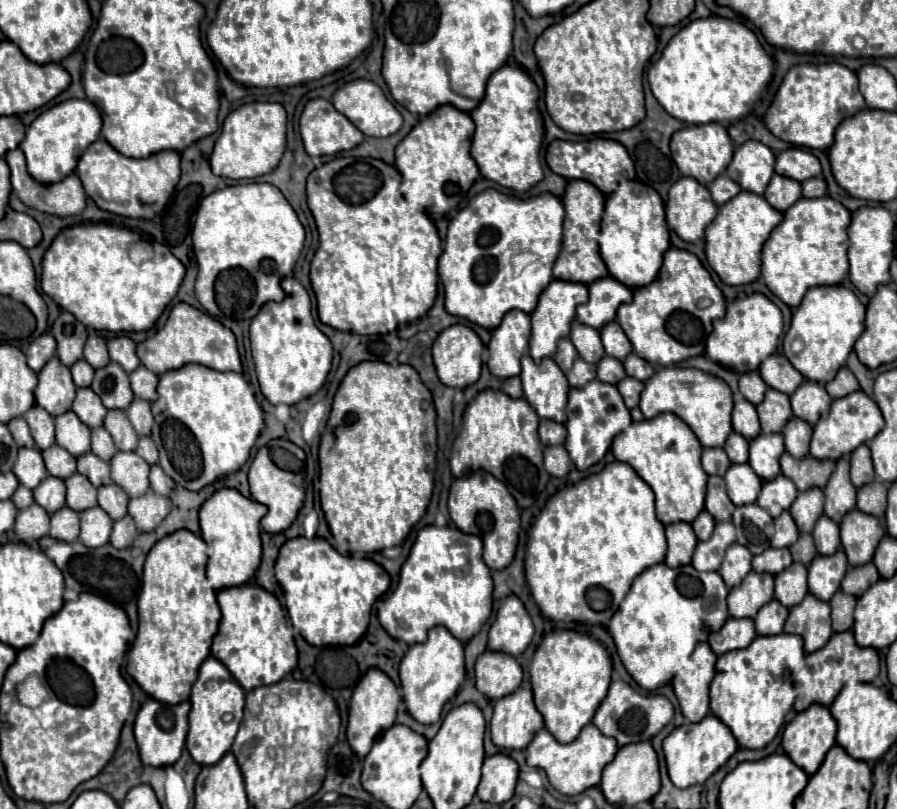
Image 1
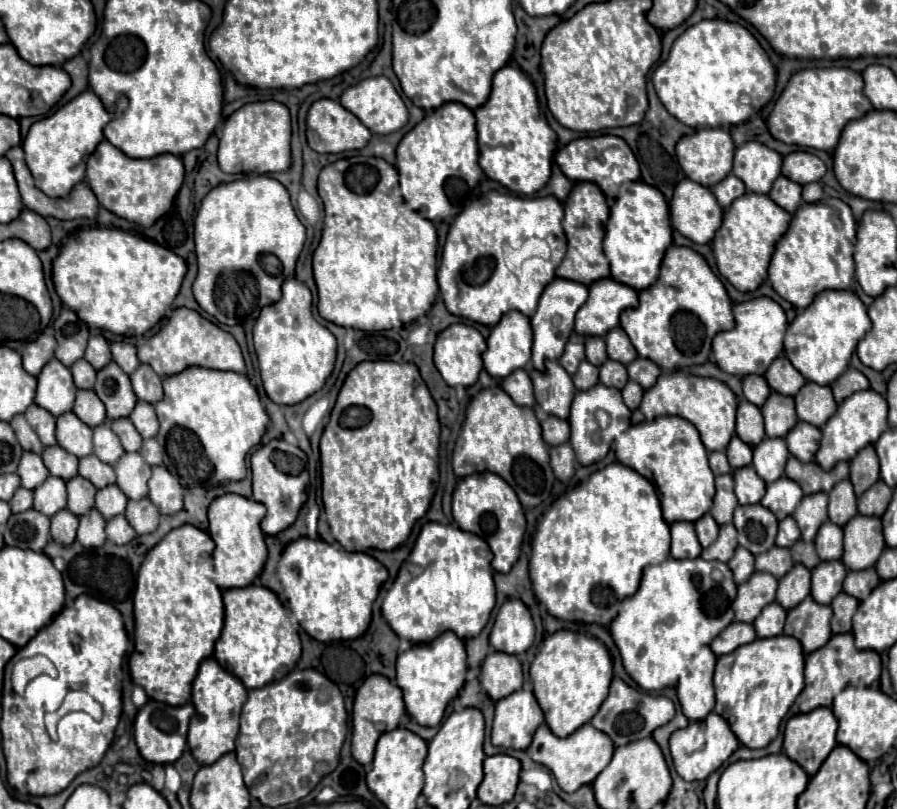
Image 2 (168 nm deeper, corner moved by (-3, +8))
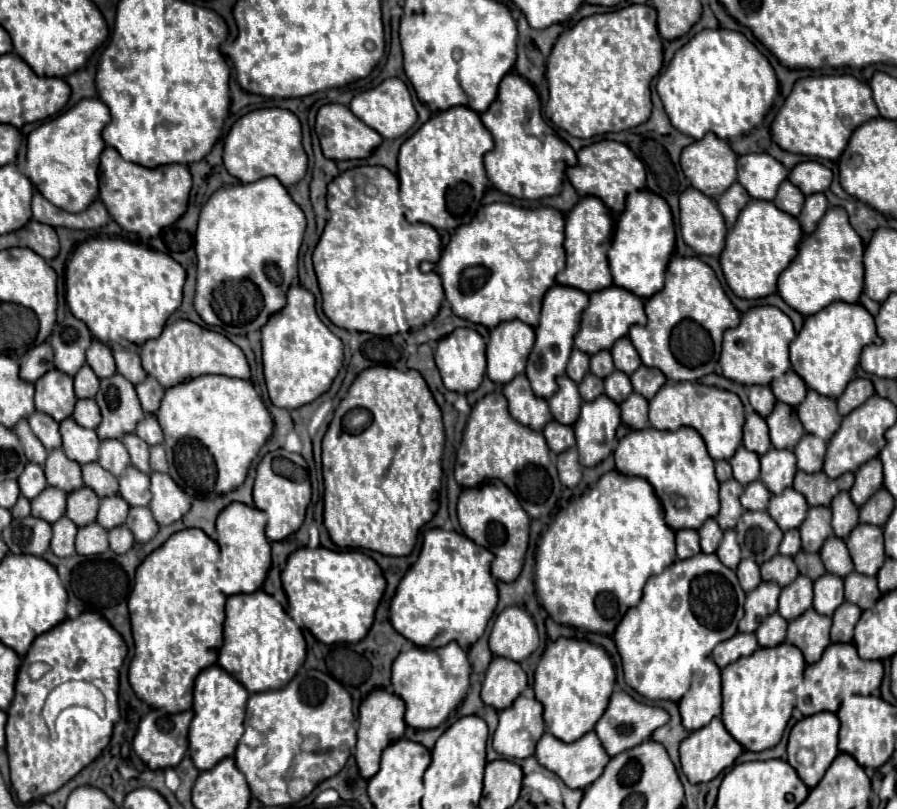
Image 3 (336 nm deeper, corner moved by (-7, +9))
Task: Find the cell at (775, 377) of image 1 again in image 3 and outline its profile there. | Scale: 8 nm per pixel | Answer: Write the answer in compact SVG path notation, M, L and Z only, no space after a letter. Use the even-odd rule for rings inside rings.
M787 371L785 375L777 377L771 383L771 389L773 389L773 395L777 397L777 401L785 401L787 405L793 405L793 407L797 407L805 399L805 393L807 393L805 383L793 371Z

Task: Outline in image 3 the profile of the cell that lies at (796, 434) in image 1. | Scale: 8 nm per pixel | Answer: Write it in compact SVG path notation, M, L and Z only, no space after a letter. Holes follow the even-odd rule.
M805 435L797 447L793 449L795 457L797 457L797 469L805 471L805 473L817 473L823 469L823 461L825 461L825 447L827 443L815 435Z

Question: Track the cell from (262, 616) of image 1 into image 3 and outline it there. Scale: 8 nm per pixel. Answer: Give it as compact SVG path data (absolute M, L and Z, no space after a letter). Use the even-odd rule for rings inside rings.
M265 591L227 597L223 623L223 649L219 665L249 693L285 687L305 661L305 639L285 609Z

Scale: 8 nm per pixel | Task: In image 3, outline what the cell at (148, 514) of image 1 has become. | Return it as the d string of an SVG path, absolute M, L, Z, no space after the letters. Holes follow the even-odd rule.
M131 507L125 525L133 533L137 543L147 543L159 531L159 525L155 523L149 507Z

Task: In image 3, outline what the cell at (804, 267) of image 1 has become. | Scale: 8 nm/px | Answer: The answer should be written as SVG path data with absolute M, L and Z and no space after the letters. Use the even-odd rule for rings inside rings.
M829 207L815 233L803 237L797 257L781 273L777 283L781 299L805 317L819 313L833 301L857 303L863 291L863 249L865 245L861 237L849 225L847 211L841 207Z

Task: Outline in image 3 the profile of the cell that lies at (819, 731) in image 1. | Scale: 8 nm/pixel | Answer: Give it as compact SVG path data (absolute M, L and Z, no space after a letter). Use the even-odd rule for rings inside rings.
M817 713L811 717L801 719L789 733L789 743L787 743L787 763L797 771L801 781L809 789L813 789L821 777L825 775L827 767L833 763L833 759L839 755L837 749L837 733L839 733L839 721L835 713Z

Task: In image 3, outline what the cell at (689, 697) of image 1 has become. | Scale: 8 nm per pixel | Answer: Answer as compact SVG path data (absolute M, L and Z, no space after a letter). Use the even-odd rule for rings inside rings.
M705 659L695 671L689 691L679 701L679 711L687 731L697 731L721 715L721 675L713 659Z

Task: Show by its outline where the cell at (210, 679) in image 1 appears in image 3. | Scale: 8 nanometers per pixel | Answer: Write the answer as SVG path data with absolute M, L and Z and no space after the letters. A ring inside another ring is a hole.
M211 665L199 673L193 691L195 715L189 725L189 753L193 765L199 771L207 771L213 765L217 765L221 759L231 757L235 753L235 747L243 735L247 699L249 699L247 689L229 673L225 673L225 669L221 669L219 665Z

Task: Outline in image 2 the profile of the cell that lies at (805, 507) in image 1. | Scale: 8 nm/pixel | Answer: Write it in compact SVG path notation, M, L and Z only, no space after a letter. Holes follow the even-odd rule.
M815 492L803 496L797 510L793 512L793 518L797 520L801 528L801 538L805 542L811 542L819 530L819 526L827 520L827 494Z

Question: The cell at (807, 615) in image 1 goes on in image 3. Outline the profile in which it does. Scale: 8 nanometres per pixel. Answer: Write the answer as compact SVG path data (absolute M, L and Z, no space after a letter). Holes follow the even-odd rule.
M809 609L799 619L789 623L785 641L797 645L805 661L811 665L821 659L821 653L831 643L829 629L831 629L831 617L823 617L815 613L815 609Z

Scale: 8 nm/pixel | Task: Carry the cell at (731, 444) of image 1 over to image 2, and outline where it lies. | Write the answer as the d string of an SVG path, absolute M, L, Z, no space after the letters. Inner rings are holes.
M733 436L733 438L731 438L731 442L729 442L729 446L727 446L725 452L727 452L729 464L731 464L733 468L741 468L741 466L749 466L749 464L751 464L751 454L753 454L753 450L751 450L751 446L745 444L739 436Z

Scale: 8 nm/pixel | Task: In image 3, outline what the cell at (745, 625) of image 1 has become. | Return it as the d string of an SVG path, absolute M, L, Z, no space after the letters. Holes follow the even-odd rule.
M737 633L735 637L727 639L727 641L721 641L713 653L711 653L711 659L719 665L719 669L723 669L725 665L737 661L739 657L747 657L749 653L757 651L759 643L755 639L753 633Z

